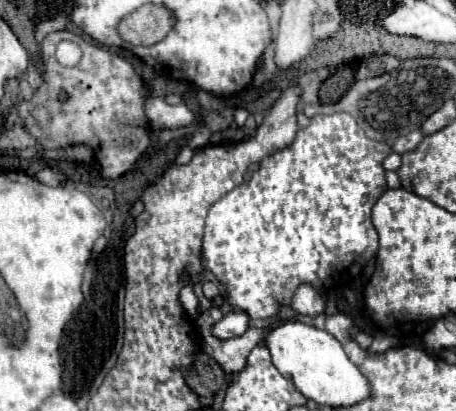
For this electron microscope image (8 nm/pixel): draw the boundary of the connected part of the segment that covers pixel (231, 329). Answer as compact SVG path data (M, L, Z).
M233 310L227 316L223 316L219 322L213 324L213 336L217 336L219 340L229 340L235 336L241 336L247 330L247 322L249 316L241 310Z

